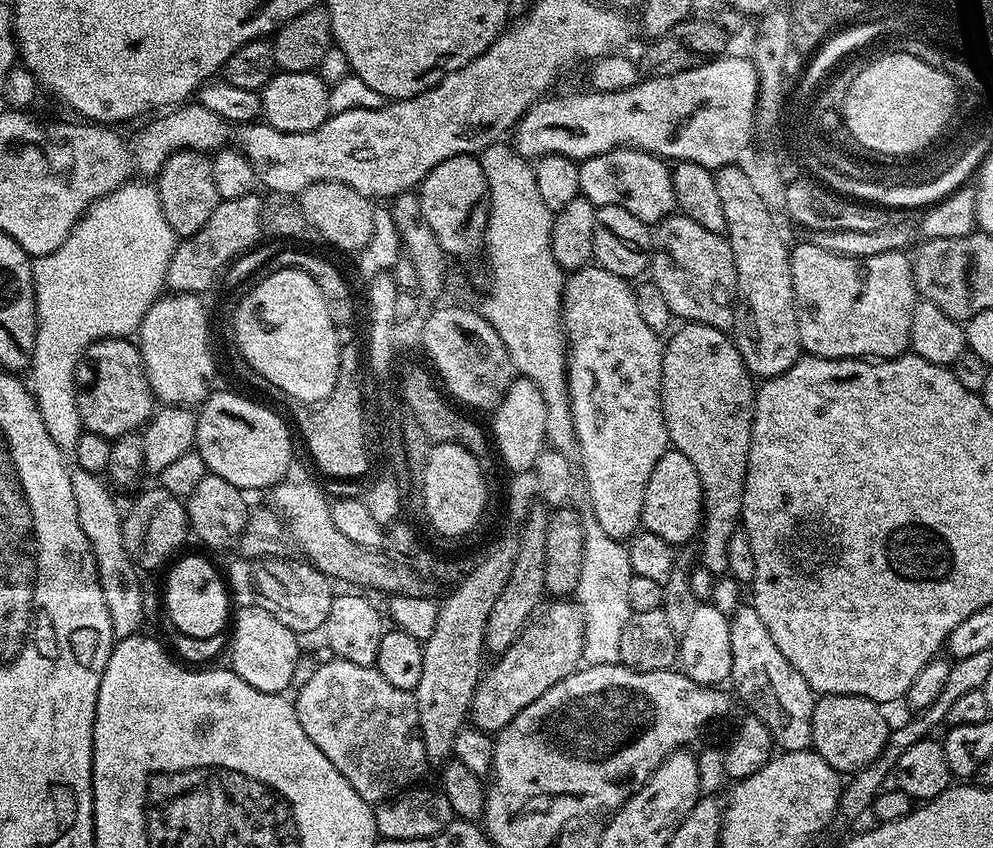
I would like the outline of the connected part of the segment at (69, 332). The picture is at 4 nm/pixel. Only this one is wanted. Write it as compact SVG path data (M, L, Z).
M136 183L123 184L110 195L94 201L58 250L32 261L36 341L30 361L30 391L42 414L42 422L46 422L46 431L64 455L74 486L78 522L82 522L82 530L94 550L98 578L116 638L137 635L141 631L140 623L145 623L142 576L126 554L126 542L122 542L122 508L112 497L113 489L101 477L90 474L90 470L69 467L78 465L78 438L85 431L76 401L76 367L80 360L82 364L94 342L139 333L142 318L146 318L150 306L165 291L170 258L178 243L176 232L170 230L170 222L162 214L155 183Z

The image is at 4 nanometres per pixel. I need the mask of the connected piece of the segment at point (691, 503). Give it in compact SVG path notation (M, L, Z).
M669 450L658 458L658 466L654 466L654 474L650 474L650 482L646 482L646 494L642 502L642 528L645 532L658 534L667 544L679 546L687 540L695 541L701 531L700 515L704 512L706 497L698 470L694 470L694 462L686 458L686 454Z

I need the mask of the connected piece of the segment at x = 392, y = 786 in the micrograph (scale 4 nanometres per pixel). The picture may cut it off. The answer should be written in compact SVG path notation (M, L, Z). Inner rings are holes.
M332 660L325 664L317 664L314 675L306 681L306 686L296 688L294 703L298 722L302 722L302 730L306 730L306 738L334 762L338 774L358 790L363 800L381 802L410 789L430 764L428 755L424 753L424 740L419 734L420 715L416 709L416 697L406 690L398 690L382 678L375 666L367 668L358 666L358 662Z

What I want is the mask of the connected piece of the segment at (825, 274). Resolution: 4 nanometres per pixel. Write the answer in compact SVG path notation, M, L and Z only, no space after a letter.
M814 242L793 243L790 248L790 274L794 282L800 347L807 355L825 356L828 360L891 360L892 357L905 355L909 351L910 318L918 293L912 277L911 259L903 251L874 254L870 258L859 260L830 254L830 250L822 250Z

